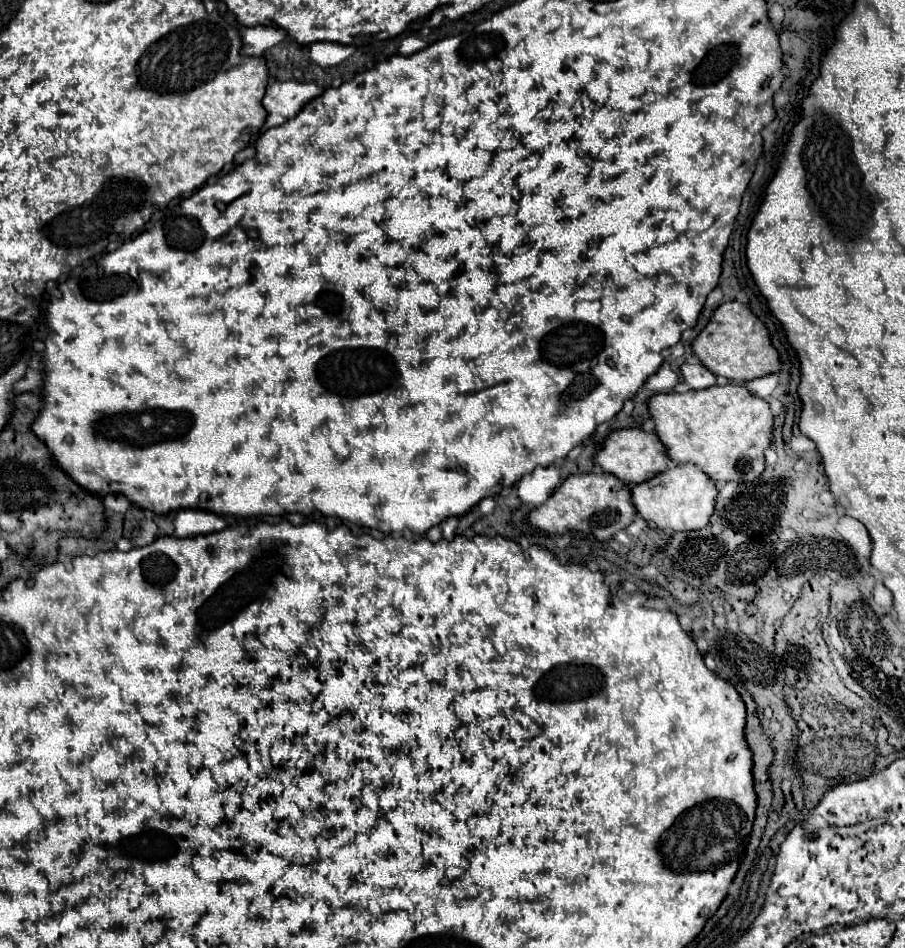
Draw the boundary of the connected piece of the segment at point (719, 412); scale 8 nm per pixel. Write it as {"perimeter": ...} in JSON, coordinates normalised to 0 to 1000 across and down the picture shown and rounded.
{"perimeter":[[[806,404],[806,406],[788,406],[775,412],[759,412],[759,415],[726,415],[717,421],[717,434],[724,442],[724,457],[737,472],[737,480],[748,488],[766,488],[777,495],[786,505],[794,512],[806,507],[821,507],[830,509],[836,505],[845,495],[845,474],[852,469],[854,461],[854,436],[850,425],[832,415],[828,415],[823,404]]]}

